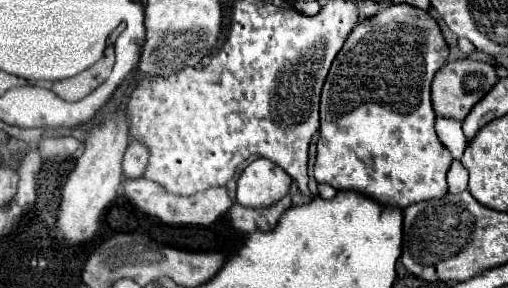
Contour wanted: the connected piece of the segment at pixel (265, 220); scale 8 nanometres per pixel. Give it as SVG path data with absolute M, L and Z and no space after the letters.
M287 194L285 198L281 198L277 204L269 206L269 208L245 208L245 206L233 204L229 210L229 216L231 216L231 224L237 232L249 234L255 230L273 228L289 206L291 206L291 196Z

